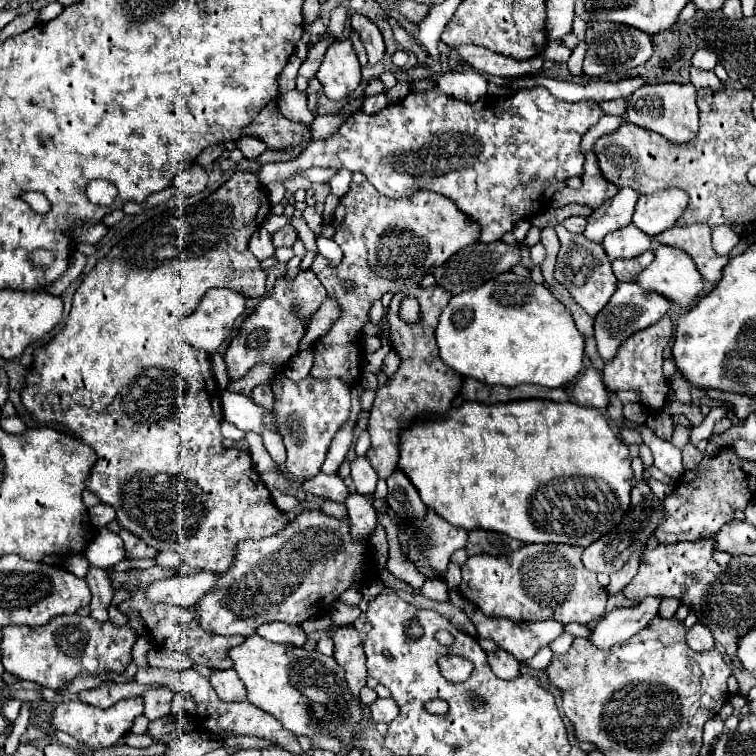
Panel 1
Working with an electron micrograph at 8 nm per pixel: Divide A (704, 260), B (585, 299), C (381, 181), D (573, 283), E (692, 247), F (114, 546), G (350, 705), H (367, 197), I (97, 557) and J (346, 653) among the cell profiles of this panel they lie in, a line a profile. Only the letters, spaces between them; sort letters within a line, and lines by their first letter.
A E
B D
C
F I
G
H
J

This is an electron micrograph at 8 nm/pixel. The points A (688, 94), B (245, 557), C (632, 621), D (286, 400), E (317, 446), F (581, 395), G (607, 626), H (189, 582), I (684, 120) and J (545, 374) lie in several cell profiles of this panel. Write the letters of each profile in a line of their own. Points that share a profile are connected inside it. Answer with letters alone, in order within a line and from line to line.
A I
B
C G
D E
F
H
J

